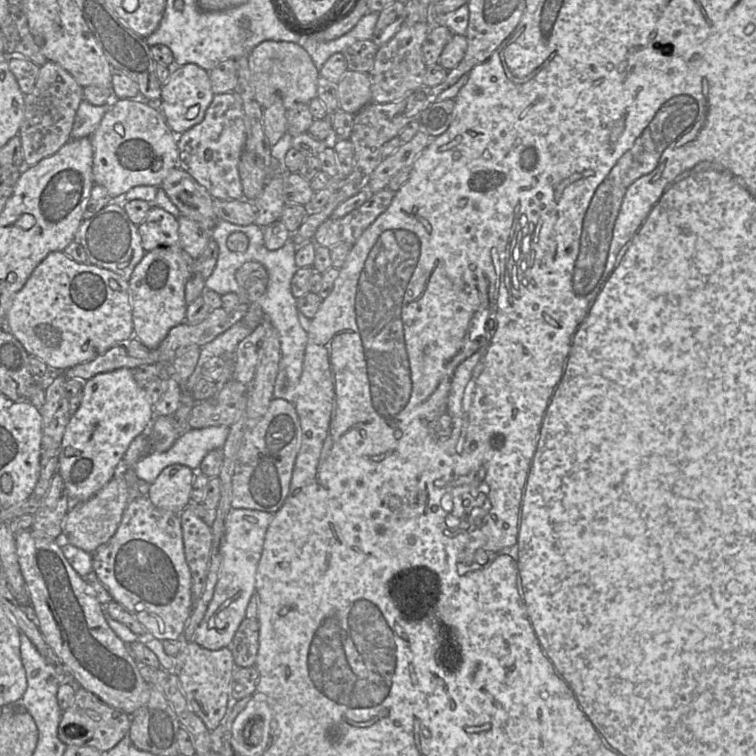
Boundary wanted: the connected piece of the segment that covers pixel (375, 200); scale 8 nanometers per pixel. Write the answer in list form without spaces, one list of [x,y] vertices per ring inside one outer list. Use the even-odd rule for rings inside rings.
[[[387,188],[371,196],[359,208],[342,218],[328,218],[316,230],[313,241],[318,246],[331,248],[337,244],[353,245],[362,233],[390,205],[395,192]]]

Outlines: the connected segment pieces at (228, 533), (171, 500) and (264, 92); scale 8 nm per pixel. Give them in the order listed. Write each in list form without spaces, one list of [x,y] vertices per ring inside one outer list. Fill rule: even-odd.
[[[244,508],[230,510],[225,521],[225,541],[213,597],[193,634],[192,642],[208,650],[228,648],[232,642],[245,618],[249,600],[255,593],[256,571],[273,516],[272,513]]]
[[[182,464],[167,466],[150,485],[147,497],[157,508],[179,514],[191,503],[194,473]]]
[[[266,40],[258,44],[248,55],[254,96],[262,109],[275,101],[282,101],[286,110],[299,103],[308,104],[317,97],[319,70],[310,55],[299,44]]]

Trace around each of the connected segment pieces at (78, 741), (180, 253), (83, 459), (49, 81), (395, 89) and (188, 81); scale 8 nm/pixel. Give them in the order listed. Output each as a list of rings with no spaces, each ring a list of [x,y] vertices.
[[[78,688],[73,705],[62,713],[58,738],[66,746],[91,747],[107,753],[129,734],[130,726],[131,716],[106,705],[92,693]]]
[[[159,247],[145,253],[127,281],[132,301],[134,337],[149,349],[157,348],[171,328],[185,322],[185,285],[192,262],[181,247]]]
[[[119,368],[99,373],[84,382],[81,404],[69,419],[58,454],[58,473],[63,478],[72,503],[88,500],[112,479],[118,472],[130,443],[135,437],[147,431],[154,417],[153,405],[148,400],[145,389],[135,381],[131,369]]]
[[[47,61],[40,67],[33,90],[25,95],[24,118],[19,130],[24,159],[28,166],[55,154],[71,139],[74,119],[82,100],[83,88],[61,66]]]
[[[426,21],[403,25],[384,45],[379,47],[374,64],[367,73],[372,94],[371,102],[389,103],[402,99],[423,85],[427,65],[422,54],[422,45],[429,33]]]
[[[195,64],[174,66],[167,81],[162,85],[161,96],[156,106],[162,112],[170,129],[181,135],[199,124],[214,97],[209,74]]]

